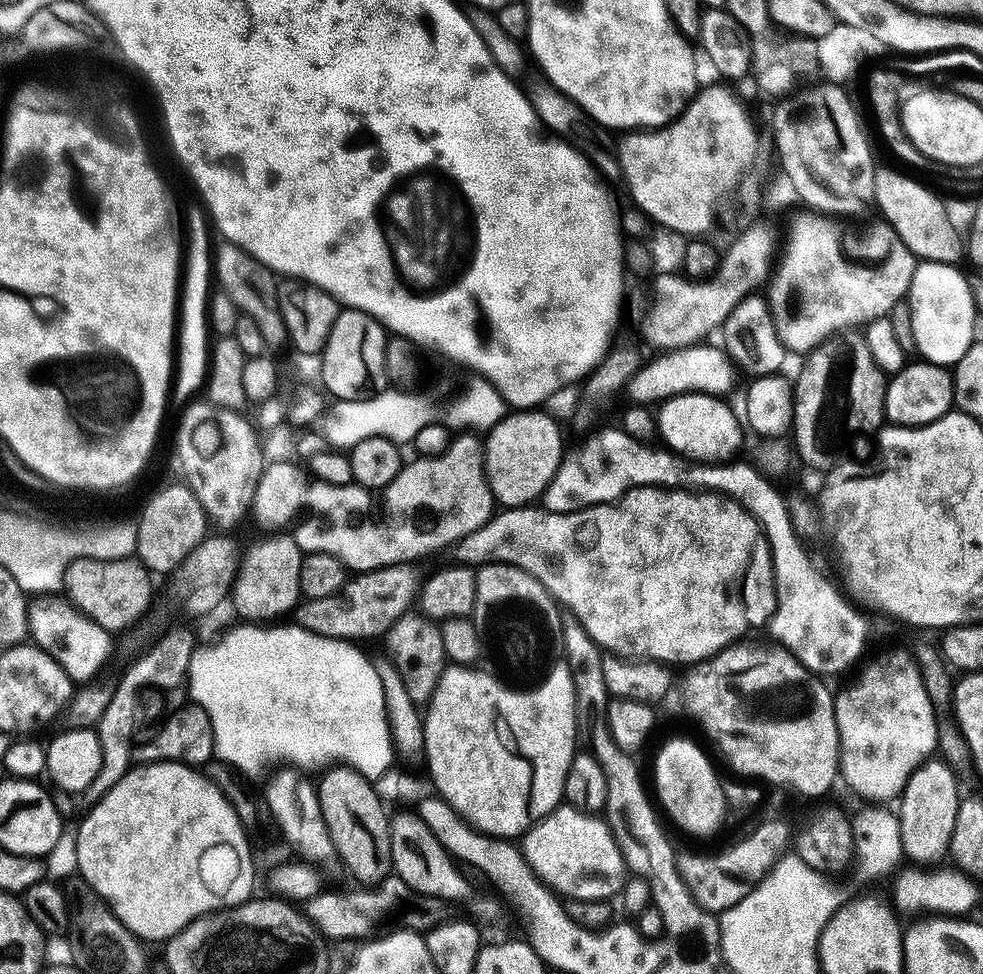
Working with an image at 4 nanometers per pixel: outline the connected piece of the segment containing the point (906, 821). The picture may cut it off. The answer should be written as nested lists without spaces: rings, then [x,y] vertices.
[[[929,758],[906,782],[898,797],[898,815],[905,857],[916,866],[932,866],[948,856],[950,838],[954,834],[954,818],[962,799],[957,773],[940,758]]]

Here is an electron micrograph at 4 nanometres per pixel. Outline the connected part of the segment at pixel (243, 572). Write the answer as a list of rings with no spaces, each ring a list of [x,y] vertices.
[[[272,534],[269,540],[262,540],[249,550],[248,554],[239,561],[236,582],[232,585],[230,604],[236,607],[239,619],[244,622],[276,622],[279,616],[295,613],[302,600],[300,583],[302,582],[302,562],[305,553],[301,545],[288,534]]]

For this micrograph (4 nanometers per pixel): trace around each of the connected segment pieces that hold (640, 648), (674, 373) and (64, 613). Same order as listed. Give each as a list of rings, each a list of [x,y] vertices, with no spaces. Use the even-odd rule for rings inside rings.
[[[630,488],[623,496],[613,500],[610,504],[595,504],[593,508],[583,508],[577,512],[550,512],[540,506],[525,506],[523,508],[504,508],[497,511],[474,534],[454,546],[455,559],[465,566],[483,566],[485,564],[509,564],[530,573],[542,582],[544,589],[556,599],[561,609],[567,610],[576,617],[577,622],[590,634],[590,638],[605,653],[623,656],[625,658],[639,658],[654,660],[661,664],[677,666],[688,664],[695,666],[702,664],[716,656],[722,649],[729,647],[747,632],[755,628],[763,629],[772,619],[776,609],[776,571],[772,568],[772,551],[760,523],[743,508],[739,500],[725,496],[718,492],[707,490],[685,490],[683,488]]]
[[[701,342],[693,344],[691,348],[675,348],[656,354],[649,364],[641,363],[637,371],[629,379],[626,387],[626,395],[633,405],[654,406],[659,402],[669,400],[671,396],[685,396],[687,392],[704,392],[708,396],[727,397],[727,392],[736,384],[738,368],[733,363],[731,356],[724,351],[723,347],[711,348],[711,343]]]
[[[48,598],[45,604],[31,609],[29,617],[30,636],[36,647],[50,654],[66,670],[73,682],[88,682],[91,676],[100,672],[100,667],[112,656],[113,633],[108,632],[89,616],[83,616],[79,610],[64,598]]]

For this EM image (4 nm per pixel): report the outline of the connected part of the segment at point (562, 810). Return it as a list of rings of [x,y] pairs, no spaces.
[[[558,806],[549,816],[536,821],[523,833],[522,851],[526,862],[543,884],[553,892],[570,900],[607,900],[611,901],[624,887],[626,865],[616,840],[608,829],[607,819],[590,812],[580,812],[571,806]]]

